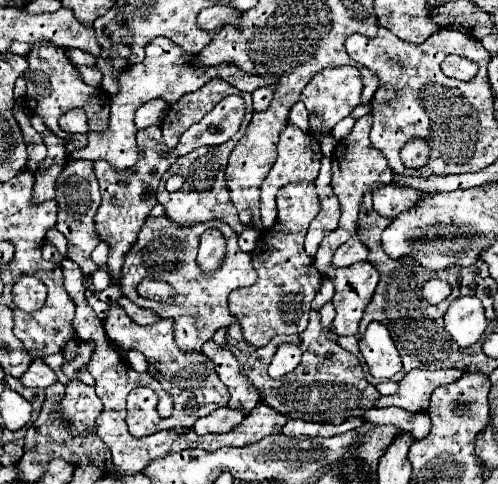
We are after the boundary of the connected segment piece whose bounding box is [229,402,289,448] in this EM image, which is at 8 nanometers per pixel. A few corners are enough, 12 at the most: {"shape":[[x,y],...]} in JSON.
{"shape":[[259,402],[231,430],[231,446],[251,446],[281,434],[287,414]]}

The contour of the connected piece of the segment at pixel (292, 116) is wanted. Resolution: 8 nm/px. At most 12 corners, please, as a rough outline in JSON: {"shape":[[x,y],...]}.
{"shape":[[301,102],[293,104],[289,122],[309,132],[309,116]]}

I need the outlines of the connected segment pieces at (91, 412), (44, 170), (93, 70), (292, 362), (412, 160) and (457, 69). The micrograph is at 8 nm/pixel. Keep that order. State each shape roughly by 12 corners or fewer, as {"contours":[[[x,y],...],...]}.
{"contours":[[[71,380],[61,410],[75,434],[95,432],[103,404],[93,386]],[[41,130],[47,158],[35,172],[35,202],[55,198],[65,140]],[[77,66],[89,86],[101,86],[97,66]],[[281,344],[269,366],[271,378],[289,374],[301,358],[295,344]],[[411,140],[401,154],[407,168],[427,162],[429,148],[425,140]],[[447,56],[441,64],[445,76],[469,82],[477,64],[461,56]]]}

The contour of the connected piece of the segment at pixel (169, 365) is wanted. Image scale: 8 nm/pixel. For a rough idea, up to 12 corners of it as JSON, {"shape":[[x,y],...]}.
{"shape":[[117,304],[107,336],[145,354],[175,408],[139,436],[191,428],[227,406],[229,388],[203,352],[175,344],[175,322],[139,326]]}

